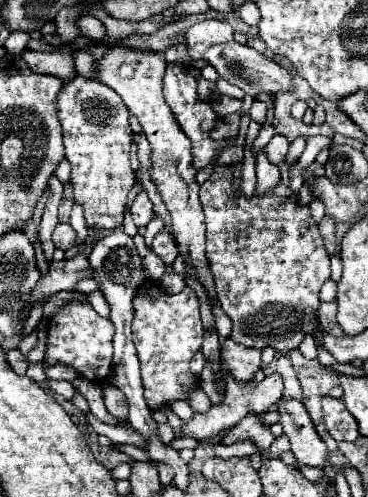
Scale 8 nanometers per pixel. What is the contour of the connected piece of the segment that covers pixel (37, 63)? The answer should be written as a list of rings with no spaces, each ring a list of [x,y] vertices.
[[[24,50],[20,56],[28,62],[28,68],[38,72],[38,74],[50,74],[50,76],[56,76],[64,82],[70,82],[78,76],[76,68],[74,68],[72,54],[60,54],[60,52],[48,54],[48,52]]]

